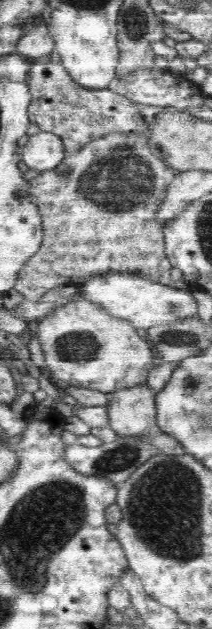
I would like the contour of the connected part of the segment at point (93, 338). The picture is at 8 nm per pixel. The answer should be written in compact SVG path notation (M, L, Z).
M86 299L69 301L31 324L30 329L37 334L44 351L44 363L53 372L53 378L73 387L111 394L119 389L145 385L149 372L159 361L153 347L139 337L142 335L139 329Z

